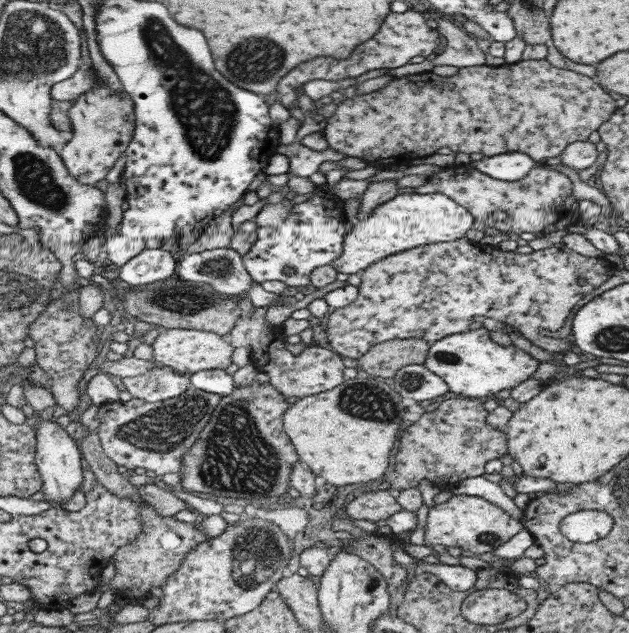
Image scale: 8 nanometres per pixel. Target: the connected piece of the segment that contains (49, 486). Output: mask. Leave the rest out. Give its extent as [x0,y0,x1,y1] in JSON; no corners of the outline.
[36,415,83,507]

